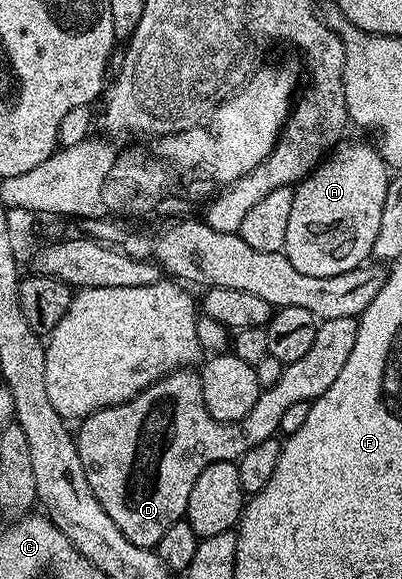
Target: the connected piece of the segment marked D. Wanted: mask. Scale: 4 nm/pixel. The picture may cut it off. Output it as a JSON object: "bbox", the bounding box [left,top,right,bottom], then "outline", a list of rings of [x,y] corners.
{"bbox":[76,318,358,548],"outline":[[[341,318],[322,322],[316,332],[316,340],[312,340],[312,348],[300,356],[300,360],[287,362],[282,367],[280,380],[276,384],[265,387],[259,393],[256,404],[238,422],[217,422],[208,412],[202,395],[202,380],[193,369],[183,368],[173,374],[165,374],[159,382],[153,382],[147,390],[142,390],[135,398],[129,398],[120,406],[105,406],[95,414],[88,414],[81,419],[79,430],[76,430],[76,441],[80,452],[80,464],[84,464],[84,476],[88,476],[88,484],[100,500],[104,512],[112,516],[112,524],[124,532],[124,536],[132,544],[147,548],[157,547],[160,536],[172,528],[172,524],[183,521],[186,516],[188,496],[192,496],[192,484],[204,468],[213,462],[237,462],[248,452],[248,448],[256,448],[256,444],[264,444],[264,440],[275,437],[279,433],[280,416],[292,404],[313,402],[328,388],[332,388],[332,380],[340,376],[344,364],[348,364],[348,356],[352,356],[352,344],[356,344],[358,318]]]}

